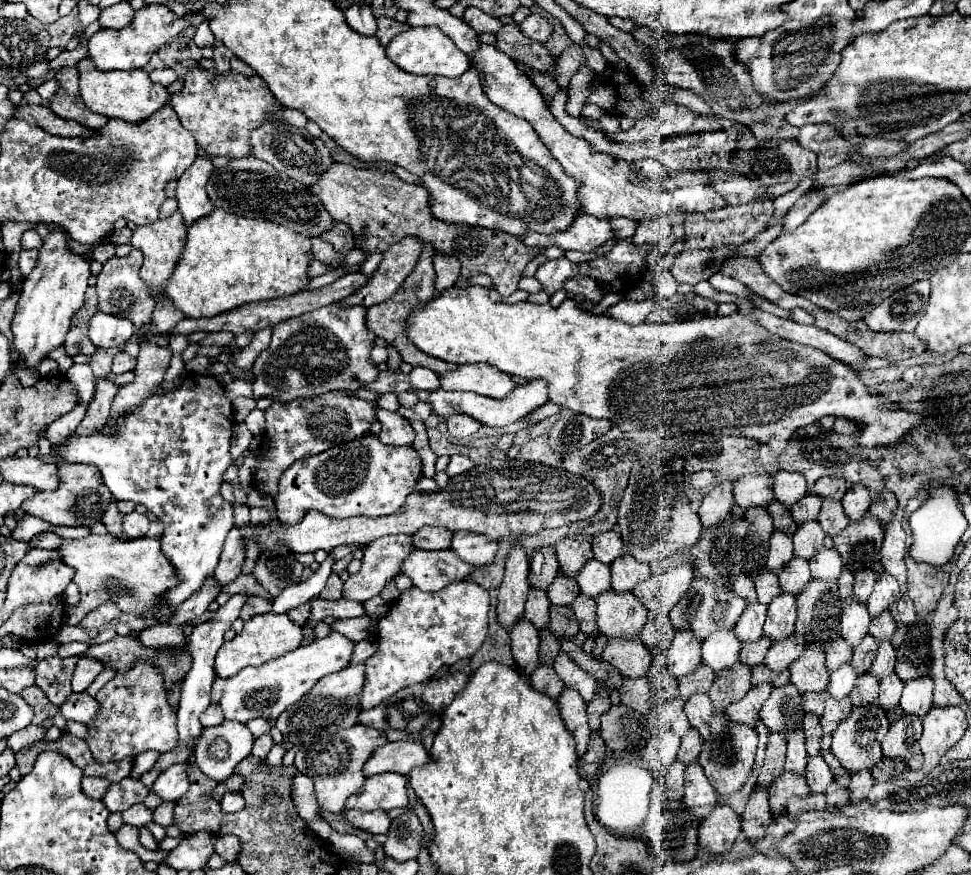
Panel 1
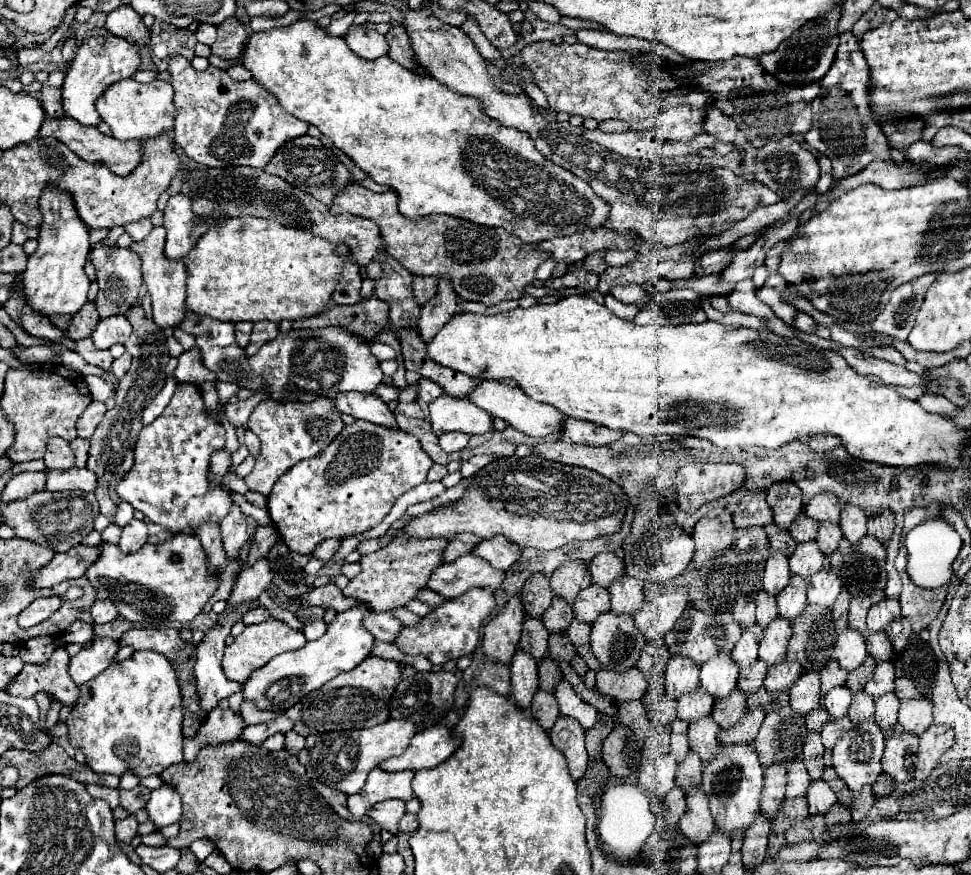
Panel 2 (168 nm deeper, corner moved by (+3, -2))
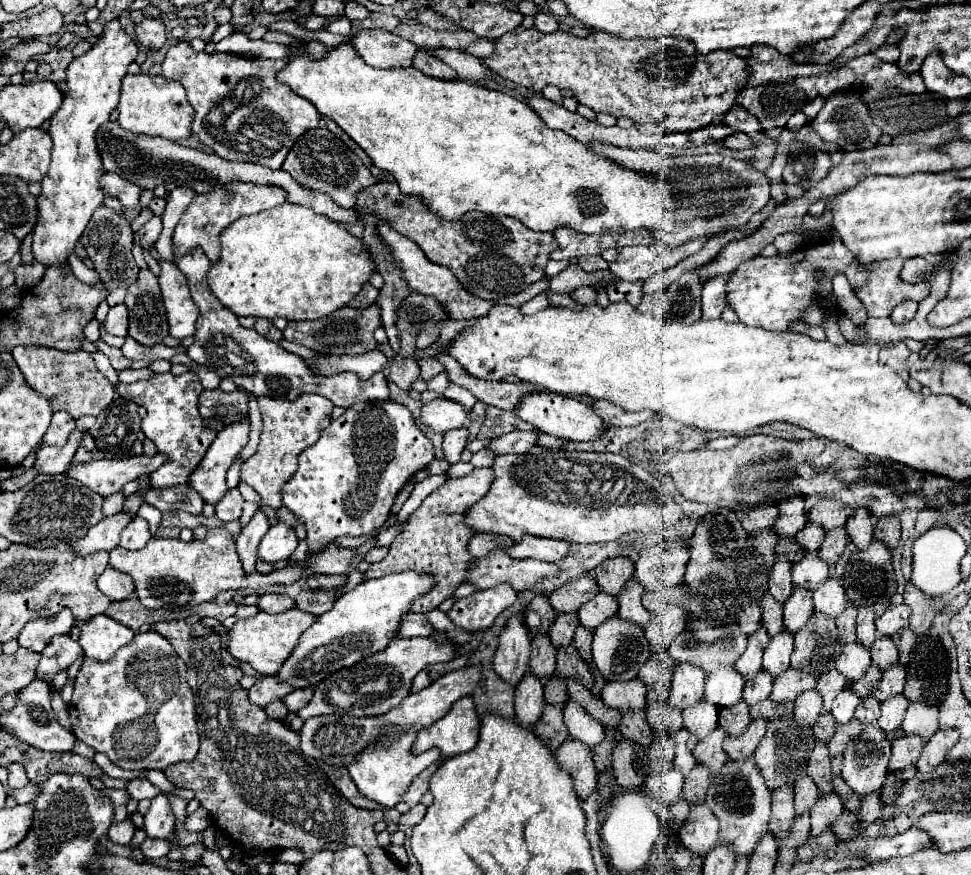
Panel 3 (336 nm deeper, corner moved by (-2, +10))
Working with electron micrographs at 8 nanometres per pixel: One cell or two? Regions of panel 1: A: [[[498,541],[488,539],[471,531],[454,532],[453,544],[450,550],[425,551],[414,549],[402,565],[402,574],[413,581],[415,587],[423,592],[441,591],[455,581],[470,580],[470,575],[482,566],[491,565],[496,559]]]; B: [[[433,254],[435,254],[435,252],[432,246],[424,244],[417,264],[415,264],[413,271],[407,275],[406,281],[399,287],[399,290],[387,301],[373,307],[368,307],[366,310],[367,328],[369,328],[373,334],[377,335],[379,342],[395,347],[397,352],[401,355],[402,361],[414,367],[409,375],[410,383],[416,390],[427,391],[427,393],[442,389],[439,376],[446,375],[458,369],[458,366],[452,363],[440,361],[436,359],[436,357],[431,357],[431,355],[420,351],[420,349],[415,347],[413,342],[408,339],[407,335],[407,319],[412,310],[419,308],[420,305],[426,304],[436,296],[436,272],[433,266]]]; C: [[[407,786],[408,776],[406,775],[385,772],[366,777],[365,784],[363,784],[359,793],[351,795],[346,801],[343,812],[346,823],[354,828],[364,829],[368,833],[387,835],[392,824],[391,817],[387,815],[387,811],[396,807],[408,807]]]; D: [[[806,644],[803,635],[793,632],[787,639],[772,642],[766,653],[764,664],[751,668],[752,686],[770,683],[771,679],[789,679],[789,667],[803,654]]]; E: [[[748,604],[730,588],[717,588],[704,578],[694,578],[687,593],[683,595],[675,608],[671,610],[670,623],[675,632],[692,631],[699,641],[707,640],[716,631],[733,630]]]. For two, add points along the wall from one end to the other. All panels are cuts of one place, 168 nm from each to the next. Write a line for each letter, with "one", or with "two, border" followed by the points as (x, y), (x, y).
A: two, border (449, 550), (452, 550), (466, 562), (472, 562), (480, 567)
B: two, border (414, 368), (425, 366), (440, 375)
C: two, border (344, 810), (383, 809), (386, 811)
D: two, border (764, 665), (775, 672), (788, 670)
E: one

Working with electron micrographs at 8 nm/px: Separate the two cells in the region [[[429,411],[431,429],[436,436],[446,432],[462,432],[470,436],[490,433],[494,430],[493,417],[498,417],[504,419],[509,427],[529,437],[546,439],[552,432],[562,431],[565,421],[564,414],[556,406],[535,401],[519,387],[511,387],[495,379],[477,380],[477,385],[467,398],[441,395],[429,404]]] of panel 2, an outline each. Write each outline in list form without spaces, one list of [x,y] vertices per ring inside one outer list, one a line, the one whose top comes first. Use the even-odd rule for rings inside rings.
[[[495,379],[477,380],[477,385],[474,386],[467,399],[473,405],[477,405],[477,407],[484,409],[484,411],[488,411],[493,417],[504,419],[509,427],[525,433],[529,437],[546,439],[547,435],[557,430],[562,431],[564,427],[565,416],[556,409],[556,406],[535,401],[519,387],[511,387],[503,383],[503,381]]]
[[[445,394],[429,404],[431,429],[436,436],[446,432],[462,432],[467,435],[483,435],[493,432],[493,416],[467,398]]]

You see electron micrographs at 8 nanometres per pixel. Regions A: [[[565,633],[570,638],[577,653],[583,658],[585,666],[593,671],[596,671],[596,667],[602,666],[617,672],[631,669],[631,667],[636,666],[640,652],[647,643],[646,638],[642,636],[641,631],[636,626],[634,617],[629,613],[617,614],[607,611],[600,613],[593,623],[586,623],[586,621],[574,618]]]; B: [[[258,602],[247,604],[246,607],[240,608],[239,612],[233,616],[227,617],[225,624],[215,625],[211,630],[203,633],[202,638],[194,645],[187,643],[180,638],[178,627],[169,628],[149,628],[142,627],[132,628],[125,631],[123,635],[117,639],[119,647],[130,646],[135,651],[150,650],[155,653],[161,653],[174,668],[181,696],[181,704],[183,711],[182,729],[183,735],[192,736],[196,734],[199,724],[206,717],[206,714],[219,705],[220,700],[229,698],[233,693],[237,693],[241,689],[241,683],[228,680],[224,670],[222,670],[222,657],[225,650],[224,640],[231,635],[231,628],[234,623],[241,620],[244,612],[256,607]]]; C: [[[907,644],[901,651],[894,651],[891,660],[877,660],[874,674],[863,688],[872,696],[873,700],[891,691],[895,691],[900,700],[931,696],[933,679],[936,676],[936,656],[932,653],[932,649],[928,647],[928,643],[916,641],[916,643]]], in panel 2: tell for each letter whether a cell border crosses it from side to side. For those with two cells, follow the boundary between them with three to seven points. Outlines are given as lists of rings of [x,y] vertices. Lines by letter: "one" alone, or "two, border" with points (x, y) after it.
A: two, border (591, 623), (589, 644), (594, 656), (603, 665)
B: two, border (196, 645), (192, 670), (195, 677), (194, 688), (198, 707), (207, 713)
C: two, border (891, 659), (891, 663), (894, 666), (895, 690)

